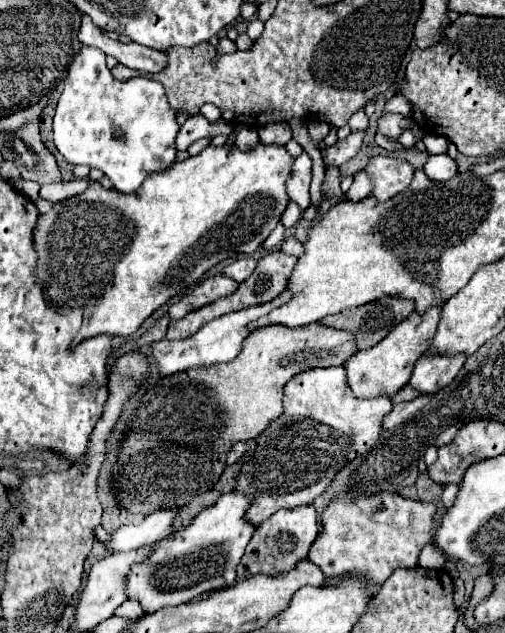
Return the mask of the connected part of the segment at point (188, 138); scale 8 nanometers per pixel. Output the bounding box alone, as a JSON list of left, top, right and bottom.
[175,115,233,151]

